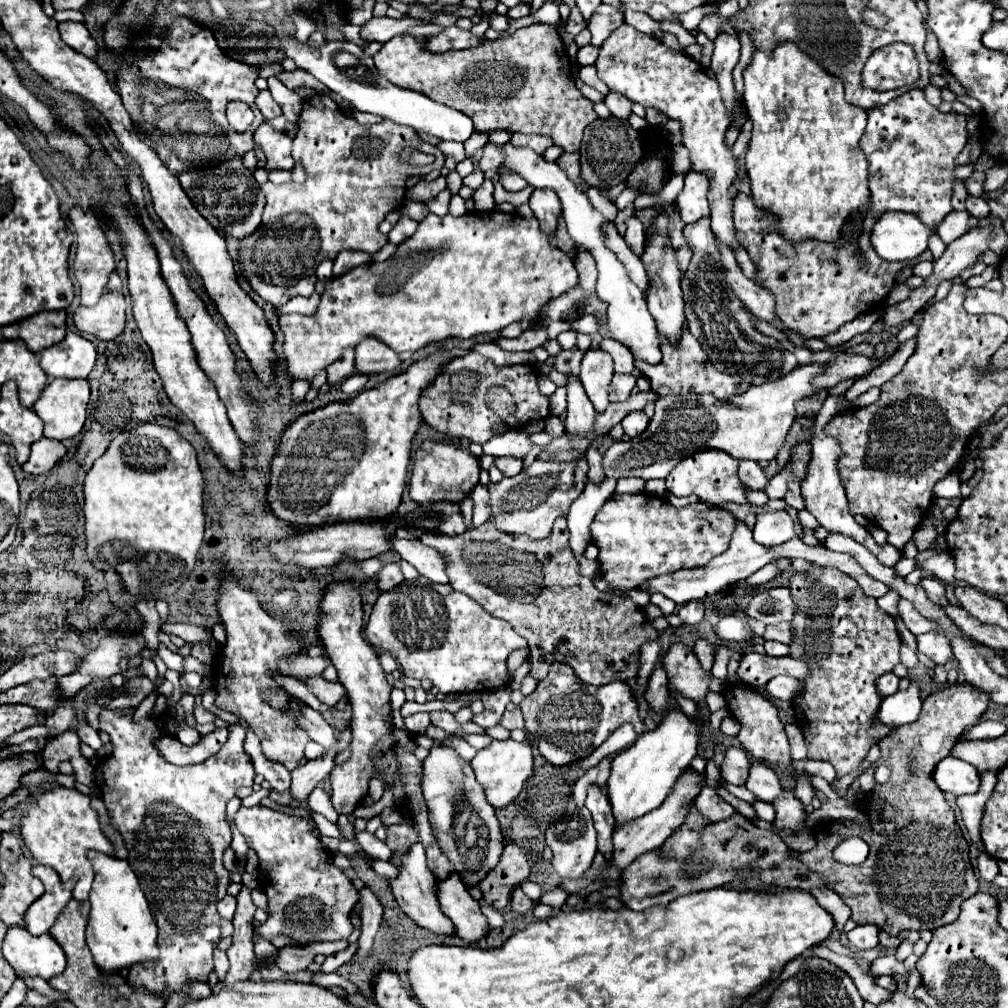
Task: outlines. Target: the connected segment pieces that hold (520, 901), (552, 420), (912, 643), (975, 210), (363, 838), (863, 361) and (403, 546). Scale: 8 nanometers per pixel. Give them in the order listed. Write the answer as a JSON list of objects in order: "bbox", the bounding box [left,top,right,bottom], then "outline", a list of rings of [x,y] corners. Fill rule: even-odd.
[{"bbox":[510,888,534,914],"outline":[[[516,888],[514,894],[512,894],[512,900],[510,900],[510,906],[512,906],[514,912],[518,912],[518,914],[526,914],[528,910],[534,908],[534,902],[532,902],[520,888]]]},{"bbox":[546,416,562,438],"outline":[[[550,416],[550,418],[546,418],[546,434],[550,434],[552,438],[558,438],[560,434],[562,434],[562,422],[560,422],[560,418],[558,416]]]},{"bbox":[894,618,917,650],"outline":[[[894,618],[894,620],[902,642],[906,643],[913,650],[917,650],[916,636],[906,628],[904,622],[900,618]]]},{"bbox":[966,196,990,218],"outline":[[[968,196],[966,198],[966,212],[974,218],[986,218],[990,208],[988,208],[988,202],[984,198],[976,198],[976,196]]]},{"bbox":[356,830,392,862],"outline":[[[364,830],[364,832],[356,834],[356,838],[358,838],[360,846],[362,846],[372,858],[384,860],[384,862],[390,862],[390,860],[392,860],[392,850],[390,850],[384,842],[380,842],[374,834],[370,834],[370,832]]]},{"bbox":[812,354,872,388],"outline":[[[842,354],[838,360],[828,362],[828,372],[820,372],[812,384],[820,384],[820,388],[832,388],[842,380],[854,378],[854,376],[864,376],[872,370],[872,358],[860,356],[860,354]]]},{"bbox":[392,530,448,584],"outline":[[[398,530],[392,544],[394,544],[394,550],[418,570],[418,574],[428,576],[432,582],[438,582],[438,584],[448,582],[448,574],[444,570],[446,560],[440,558],[434,548],[420,544],[420,540],[414,534],[410,534],[408,530]]]}]

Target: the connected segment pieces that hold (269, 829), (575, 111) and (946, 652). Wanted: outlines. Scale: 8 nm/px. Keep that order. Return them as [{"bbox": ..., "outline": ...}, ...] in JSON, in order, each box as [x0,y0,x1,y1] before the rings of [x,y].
[{"bbox":[234,806,358,940],"outline":[[[240,806],[240,810],[234,816],[234,824],[260,858],[260,878],[264,878],[262,890],[268,896],[270,916],[260,928],[256,928],[258,934],[272,940],[278,934],[286,934],[286,924],[306,924],[304,928],[300,926],[302,940],[344,940],[352,934],[350,912],[358,902],[358,890],[352,886],[348,876],[332,864],[332,856],[322,848],[320,840],[310,830],[312,822],[264,806]]]},{"bbox":[374,24,598,152],"outline":[[[532,24],[476,48],[452,52],[424,52],[424,36],[402,34],[388,40],[374,56],[378,72],[400,88],[414,88],[428,98],[452,106],[474,120],[476,132],[508,130],[546,134],[564,152],[578,152],[584,128],[598,118],[594,104],[576,88],[570,56],[550,24]]]},{"bbox":[918,632,954,664],"outline":[[[940,632],[920,634],[918,636],[918,650],[922,654],[926,654],[928,658],[932,658],[936,664],[946,664],[946,662],[950,662],[954,658],[950,640]]]}]

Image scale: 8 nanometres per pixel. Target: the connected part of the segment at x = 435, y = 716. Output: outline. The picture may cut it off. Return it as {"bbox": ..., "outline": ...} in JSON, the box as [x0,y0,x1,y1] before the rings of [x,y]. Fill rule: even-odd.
{"bbox":[430,710,465,738],"outline":[[[446,710],[432,711],[430,714],[431,723],[442,728],[447,734],[465,738],[461,725],[455,720],[454,715]]]}

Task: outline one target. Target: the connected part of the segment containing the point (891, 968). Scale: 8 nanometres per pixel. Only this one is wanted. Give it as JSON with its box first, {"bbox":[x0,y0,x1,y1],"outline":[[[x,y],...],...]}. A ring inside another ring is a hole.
{"bbox":[871,954,907,978],"outline":[[[886,954],[886,956],[880,956],[876,958],[871,964],[872,976],[882,976],[882,974],[900,974],[907,978],[907,970],[904,968],[902,962],[898,962],[894,958],[894,954]]]}

